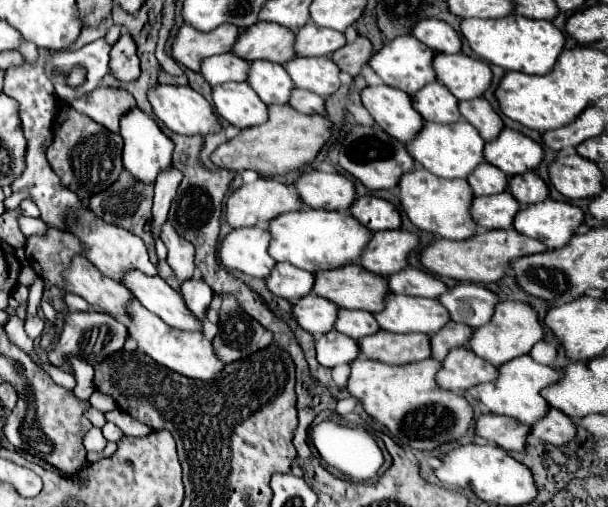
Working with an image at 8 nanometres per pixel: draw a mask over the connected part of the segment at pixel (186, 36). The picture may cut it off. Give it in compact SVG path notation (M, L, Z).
M183 24L173 42L173 58L189 70L199 72L205 58L231 52L237 38L239 28L235 24L223 24L213 32L199 32L197 28Z

